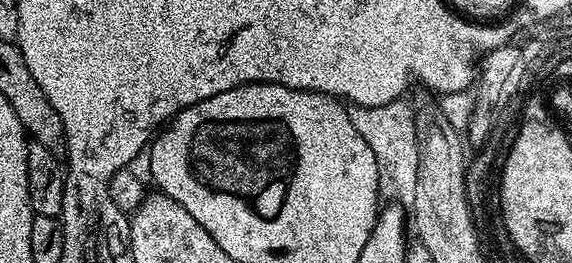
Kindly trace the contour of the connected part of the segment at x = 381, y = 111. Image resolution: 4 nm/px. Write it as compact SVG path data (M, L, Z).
M401 99L391 101L378 107L367 109L365 105L352 105L350 112L354 127L358 127L358 135L370 143L370 151L374 151L376 162L380 168L380 188L385 198L399 203L404 207L411 207L414 203L414 191L418 187L418 167L420 166L420 138L421 134L416 133L416 117L412 109L407 105L407 100Z

